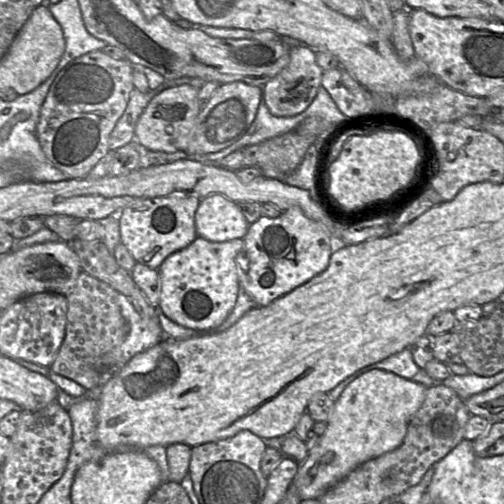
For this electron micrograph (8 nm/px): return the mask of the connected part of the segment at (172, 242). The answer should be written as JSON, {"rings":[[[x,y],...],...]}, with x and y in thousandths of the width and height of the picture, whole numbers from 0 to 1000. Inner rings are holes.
{"rings":[[[333,387],[262,401],[236,423],[238,480],[272,522],[313,534],[333,508],[365,494],[393,470],[387,423],[397,397],[379,387]]]}

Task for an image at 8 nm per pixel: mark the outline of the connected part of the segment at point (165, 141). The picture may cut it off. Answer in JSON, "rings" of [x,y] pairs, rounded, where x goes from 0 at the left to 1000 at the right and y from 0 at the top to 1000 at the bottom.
{"rings":[[[377,167],[329,175],[300,196],[274,236],[268,254],[268,280],[304,302],[347,304],[363,300],[371,306],[373,286],[385,272],[389,236],[403,206],[393,183]]]}

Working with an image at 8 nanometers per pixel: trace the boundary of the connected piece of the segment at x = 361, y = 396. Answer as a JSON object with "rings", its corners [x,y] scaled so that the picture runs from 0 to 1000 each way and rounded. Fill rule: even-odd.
{"rings":[[[752,732],[724,738],[692,760],[663,798],[631,883],[593,919],[577,960],[585,962],[595,994],[633,990],[712,923],[786,891],[815,829],[839,802],[847,770]]]}

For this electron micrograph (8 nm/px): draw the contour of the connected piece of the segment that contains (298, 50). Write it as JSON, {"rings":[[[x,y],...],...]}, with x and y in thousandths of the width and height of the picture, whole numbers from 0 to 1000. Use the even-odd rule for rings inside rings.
{"rings":[[[605,89],[575,93],[569,131],[522,171],[522,198],[538,226],[579,232],[605,220],[637,171],[641,143],[627,123],[625,99]]]}

